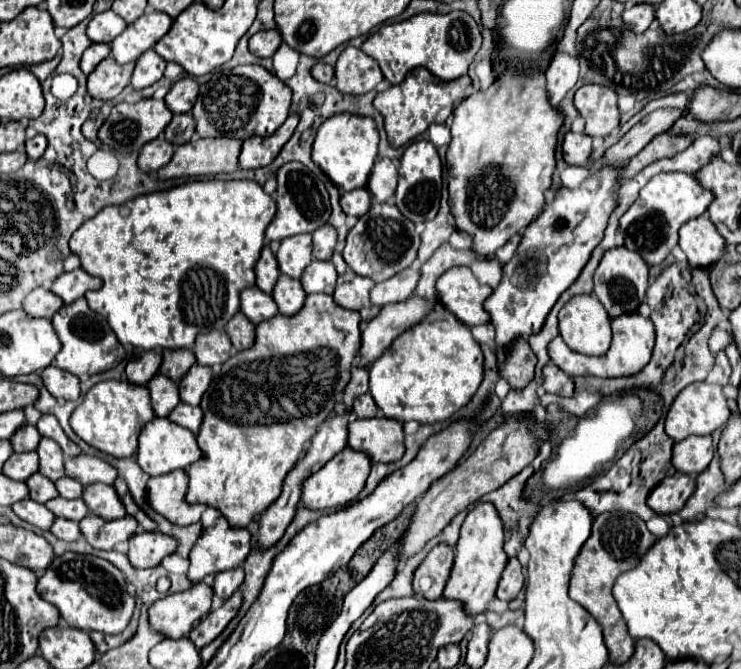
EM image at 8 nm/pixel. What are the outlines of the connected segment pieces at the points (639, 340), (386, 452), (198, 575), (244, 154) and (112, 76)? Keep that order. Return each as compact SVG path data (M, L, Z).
M623 314L621 318L613 320L613 344L607 354L603 356L583 356L573 352L559 336L549 344L551 360L569 376L599 376L599 378L621 378L621 376L635 376L639 374L651 360L655 346L655 328L649 318L641 314Z
M389 418L353 420L349 424L349 446L365 452L373 462L397 462L403 452L403 424Z
M223 516L215 522L215 526L211 528L203 528L201 536L197 538L191 554L189 554L189 560L191 560L191 566L189 566L189 572L187 572L187 578L197 584L201 582L207 574L217 574L217 572L223 572L223 570L229 570L229 568L235 568L239 566L245 556L249 554L251 550L251 534L247 528L233 528Z
M291 114L283 126L271 134L269 138L247 138L241 146L241 154L239 154L239 168L263 168L269 166L275 156L279 154L279 150L285 146L285 142L291 138L293 130L297 128L299 118L295 114Z
M107 56L87 76L87 92L89 92L89 96L97 98L97 100L115 98L129 84L133 68L135 68L135 62L129 62L129 64L121 66L111 56Z

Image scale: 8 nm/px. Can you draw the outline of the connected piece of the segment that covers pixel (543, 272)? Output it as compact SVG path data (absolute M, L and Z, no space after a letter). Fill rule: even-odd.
M603 166L599 172L591 172L581 188L557 190L555 200L545 212L525 228L521 246L503 268L501 284L485 302L485 310L489 310L491 324L495 326L499 352L507 350L513 338L527 338L529 334L535 334L535 330L541 330L545 314L549 314L557 298L577 280L593 248L603 238L605 222L615 206L615 190L617 172L611 166Z

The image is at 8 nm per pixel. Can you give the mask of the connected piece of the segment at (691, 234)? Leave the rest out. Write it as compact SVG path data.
M703 214L701 218L689 220L679 230L679 246L687 254L687 260L693 268L707 268L719 262L725 254L725 240L717 234L709 216Z

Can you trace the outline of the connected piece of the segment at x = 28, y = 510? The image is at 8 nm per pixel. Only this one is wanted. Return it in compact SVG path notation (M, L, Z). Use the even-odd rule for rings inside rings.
M29 498L13 504L11 508L13 508L13 512L15 512L21 520L37 526L39 530L49 530L49 526L53 524L53 518L55 518L53 512L45 508L45 504L33 502L33 500L29 500Z

